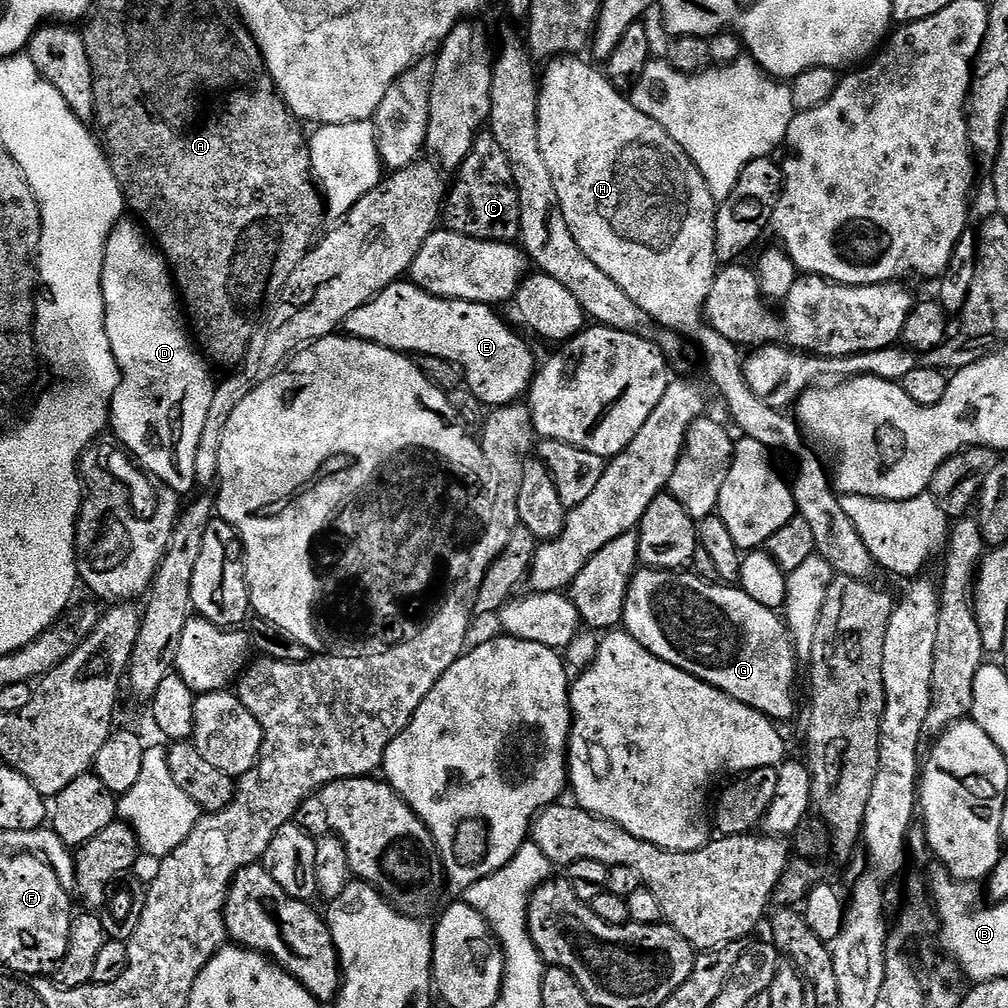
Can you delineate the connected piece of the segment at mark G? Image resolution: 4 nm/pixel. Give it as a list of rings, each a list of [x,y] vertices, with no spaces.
[[[644,566],[637,571],[636,576],[632,579],[631,586],[628,587],[628,598],[624,607],[622,624],[626,631],[641,646],[653,652],[660,660],[673,664],[675,668],[681,668],[683,672],[689,672],[689,674],[698,677],[702,682],[706,682],[710,686],[722,690],[726,695],[733,696],[735,700],[743,704],[749,704],[749,706],[762,713],[763,716],[769,716],[774,722],[788,720],[795,714],[796,696],[792,691],[796,688],[796,656],[798,657],[798,649],[792,642],[792,637],[786,627],[785,621],[773,609],[754,602],[754,598],[750,598],[750,594],[746,594],[743,588],[739,586],[725,586],[720,582],[709,582],[688,570],[669,570],[666,568]]]

